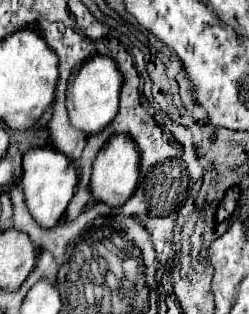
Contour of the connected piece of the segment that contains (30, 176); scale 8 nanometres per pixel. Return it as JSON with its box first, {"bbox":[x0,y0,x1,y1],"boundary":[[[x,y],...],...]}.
{"bbox":[20,146,78,228],"boundary":[[[52,146],[30,148],[22,158],[22,168],[24,168],[24,174],[22,174],[20,186],[24,190],[30,214],[42,228],[52,228],[64,216],[66,206],[74,196],[74,190],[78,184],[78,168],[72,162],[72,158],[62,156],[62,152],[54,150]]]}

